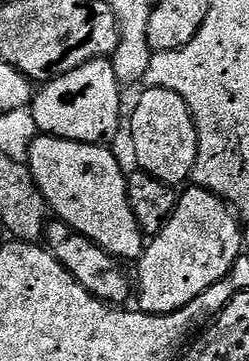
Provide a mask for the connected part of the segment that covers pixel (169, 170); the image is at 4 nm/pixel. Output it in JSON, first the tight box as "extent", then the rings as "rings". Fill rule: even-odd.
{"extent":[127,88,197,186],"rings":[[[146,88],[144,92],[133,109],[133,118],[127,121],[136,168],[168,185],[184,186],[193,176],[197,158],[197,128],[191,111],[175,91]]]}

